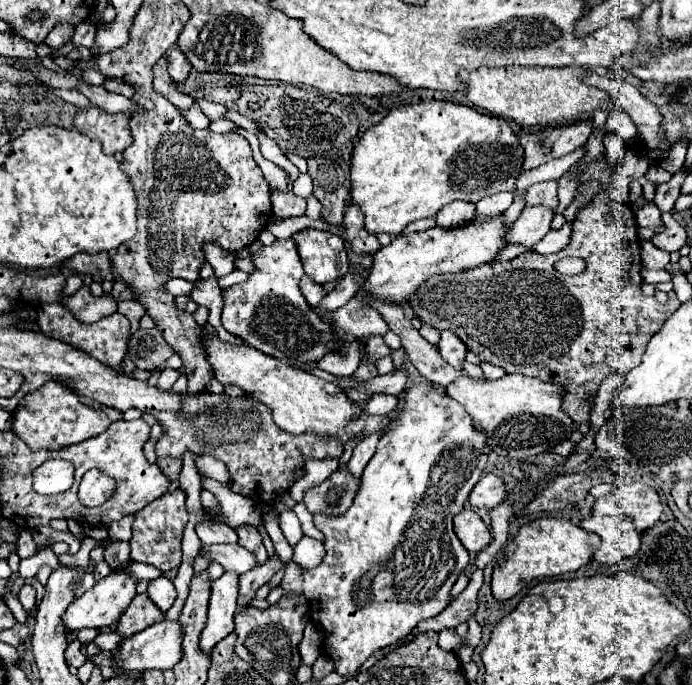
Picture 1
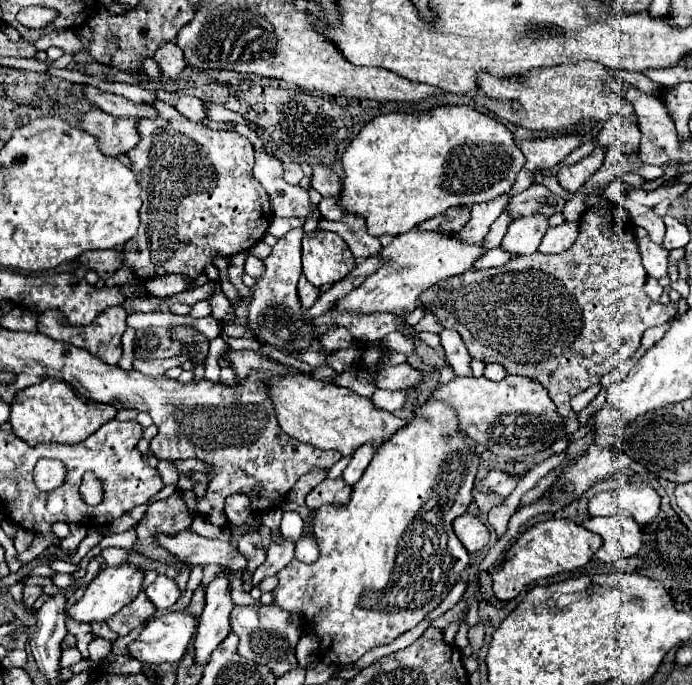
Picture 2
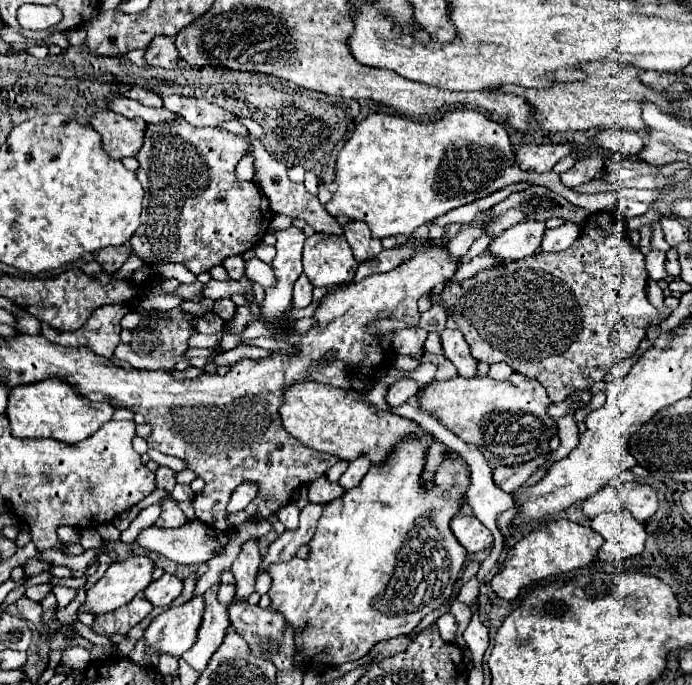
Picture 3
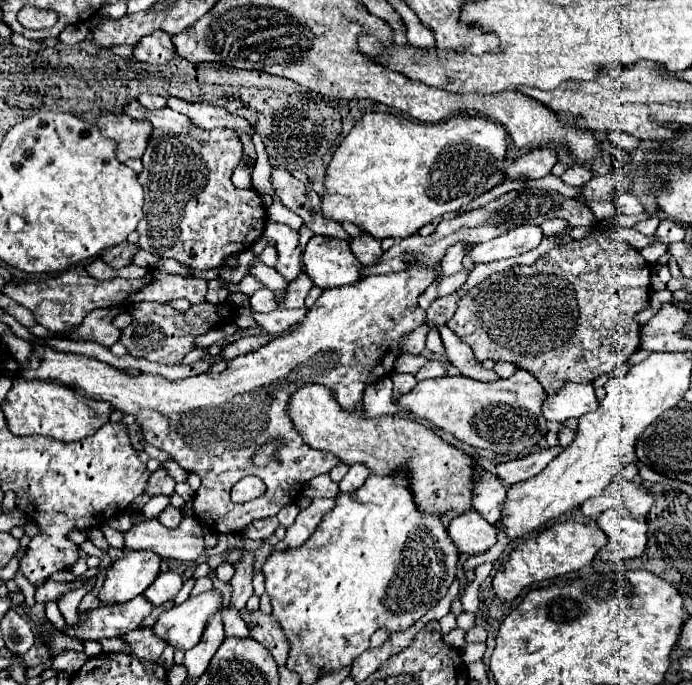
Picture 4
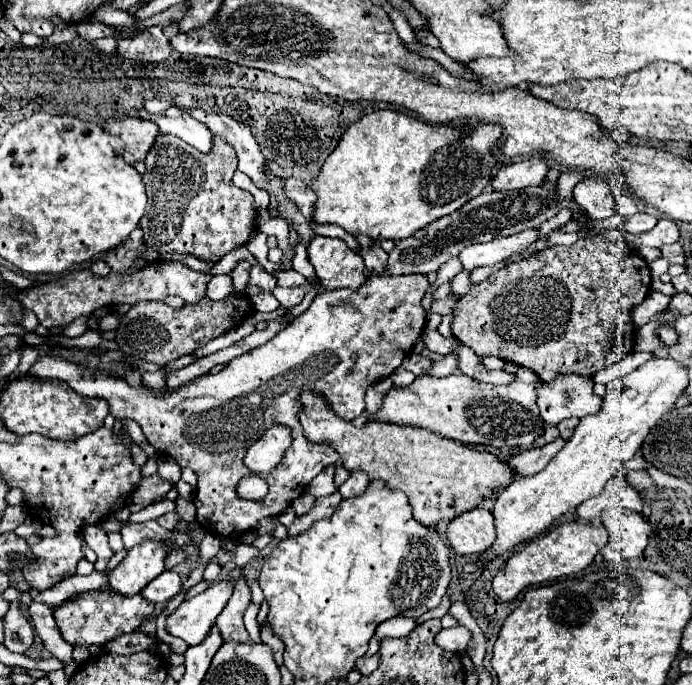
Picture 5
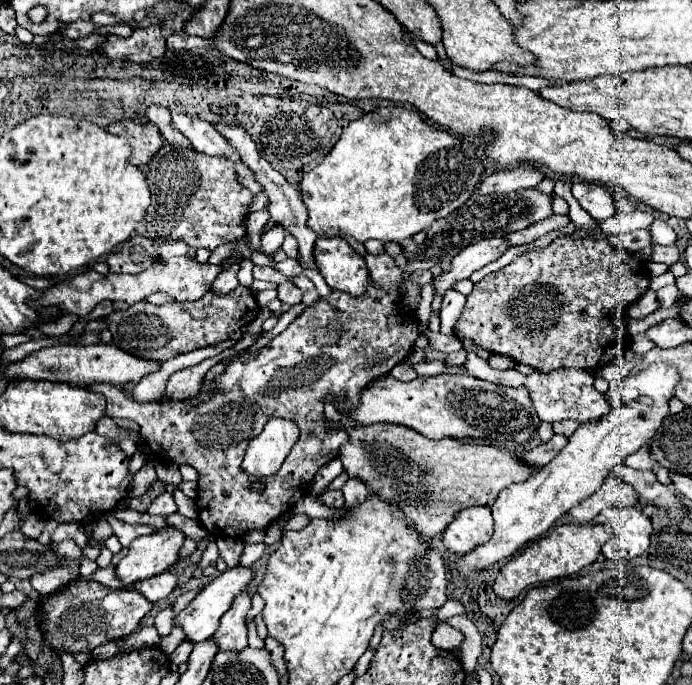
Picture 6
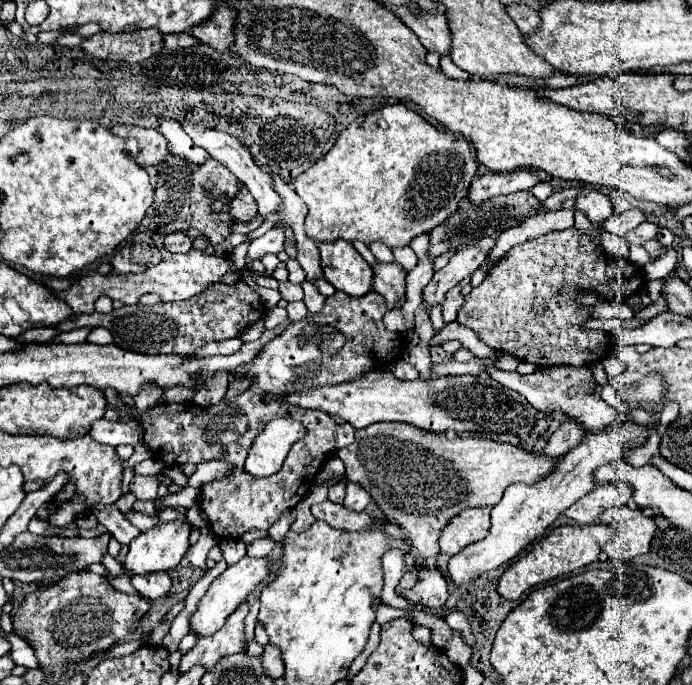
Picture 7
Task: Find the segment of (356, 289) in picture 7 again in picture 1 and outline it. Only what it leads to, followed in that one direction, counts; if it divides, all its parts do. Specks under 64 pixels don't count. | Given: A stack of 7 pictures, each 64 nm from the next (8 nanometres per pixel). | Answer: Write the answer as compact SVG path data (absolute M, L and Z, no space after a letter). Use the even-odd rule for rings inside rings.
M306 228L292 236L296 240L304 272L316 282L326 284L334 282L338 278L344 278L344 274L350 270L350 260L344 250L344 240L332 232Z

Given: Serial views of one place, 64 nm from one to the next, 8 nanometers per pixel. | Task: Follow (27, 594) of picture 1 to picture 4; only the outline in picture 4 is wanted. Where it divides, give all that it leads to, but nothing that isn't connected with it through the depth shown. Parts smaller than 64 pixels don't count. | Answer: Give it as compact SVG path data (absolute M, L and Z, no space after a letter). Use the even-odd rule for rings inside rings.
M76 578L72 582L48 582L48 584L42 584L40 588L36 588L36 598L38 602L46 604L46 602L58 602L60 596L72 592L72 590L78 590L86 584L88 580L82 580L82 578Z

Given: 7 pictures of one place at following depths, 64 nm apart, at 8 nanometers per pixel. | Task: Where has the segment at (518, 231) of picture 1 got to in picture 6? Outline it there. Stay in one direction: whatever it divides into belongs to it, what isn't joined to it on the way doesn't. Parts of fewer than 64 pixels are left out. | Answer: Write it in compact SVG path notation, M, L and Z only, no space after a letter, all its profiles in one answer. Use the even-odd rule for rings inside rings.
M488 238L488 240L480 240L476 244L470 244L470 246L462 248L452 258L450 270L434 276L434 294L444 296L444 292L450 290L458 280L470 278L472 272L476 272L482 266L496 260L504 250L506 250L504 238Z

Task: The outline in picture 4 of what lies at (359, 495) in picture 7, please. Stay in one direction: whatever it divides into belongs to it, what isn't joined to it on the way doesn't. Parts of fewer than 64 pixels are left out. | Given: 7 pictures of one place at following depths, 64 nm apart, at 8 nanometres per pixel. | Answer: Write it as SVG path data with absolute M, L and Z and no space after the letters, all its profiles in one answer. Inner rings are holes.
M356 464L356 466L350 466L350 472L340 480L340 492L342 494L350 494L350 492L356 492L364 480L368 478L368 468L362 468L362 464Z

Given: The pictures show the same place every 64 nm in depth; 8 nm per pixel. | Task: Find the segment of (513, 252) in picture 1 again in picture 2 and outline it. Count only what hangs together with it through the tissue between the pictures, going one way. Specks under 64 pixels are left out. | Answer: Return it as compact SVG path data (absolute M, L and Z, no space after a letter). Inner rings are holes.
M492 248L488 250L484 256L480 256L472 268L478 268L478 270L488 270L492 266L500 266L500 264L506 264L512 256L508 256L508 252L504 252L502 248Z

